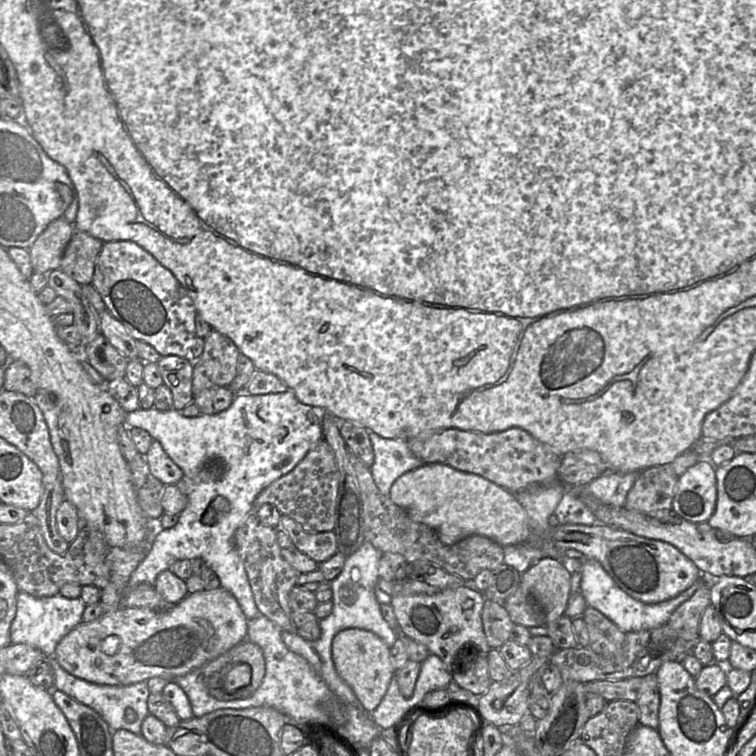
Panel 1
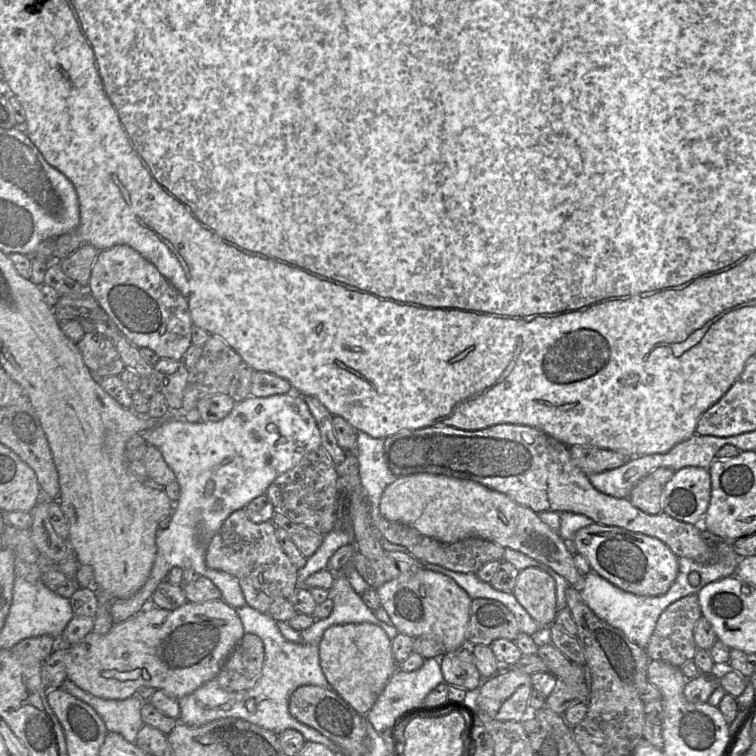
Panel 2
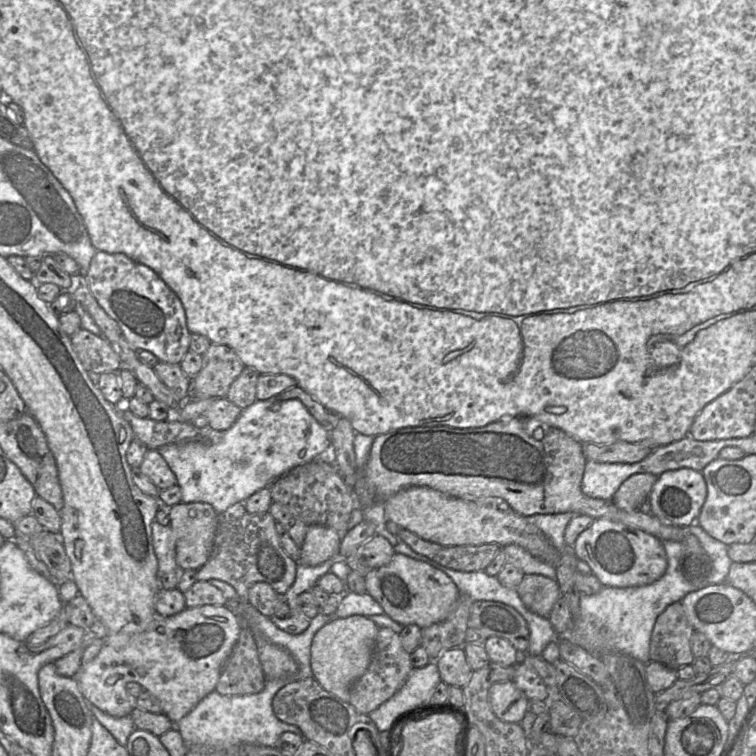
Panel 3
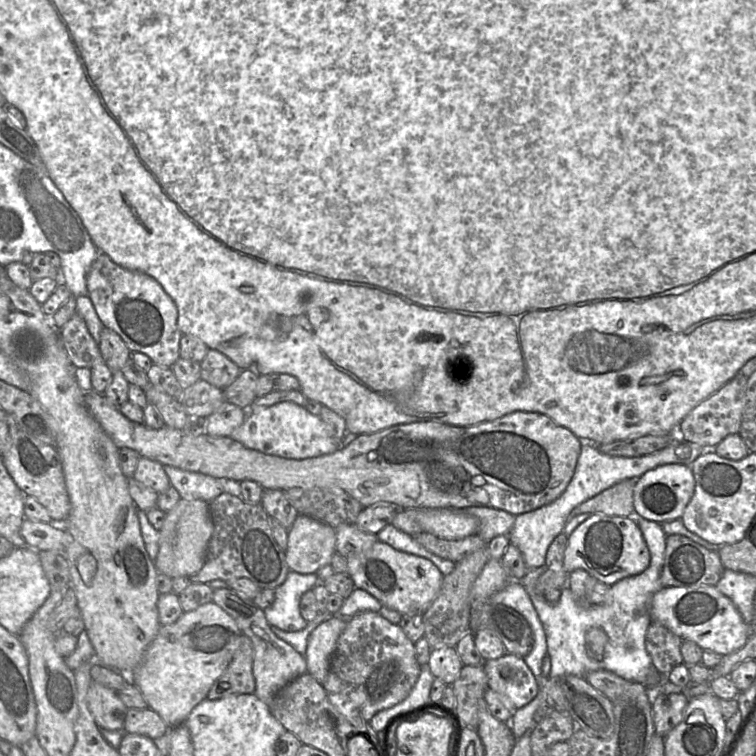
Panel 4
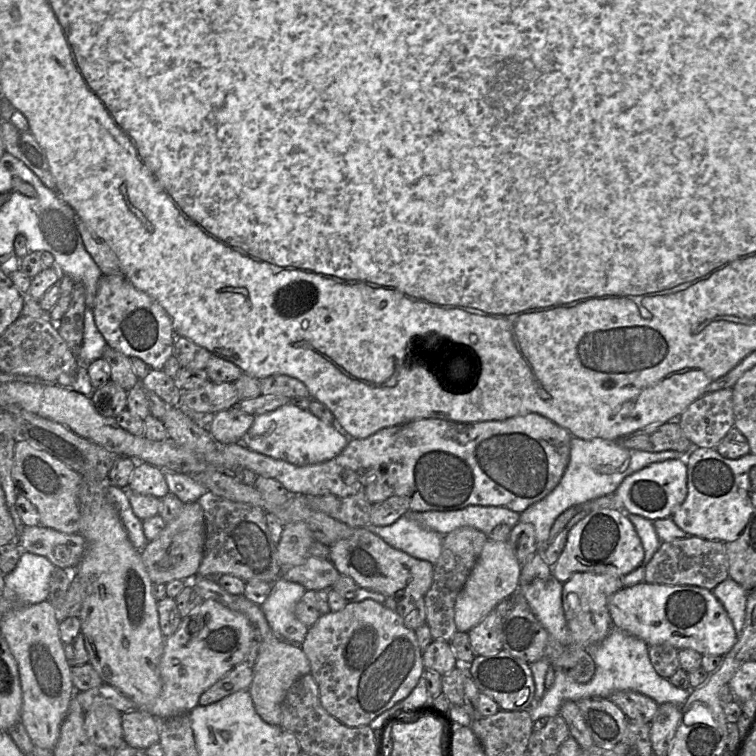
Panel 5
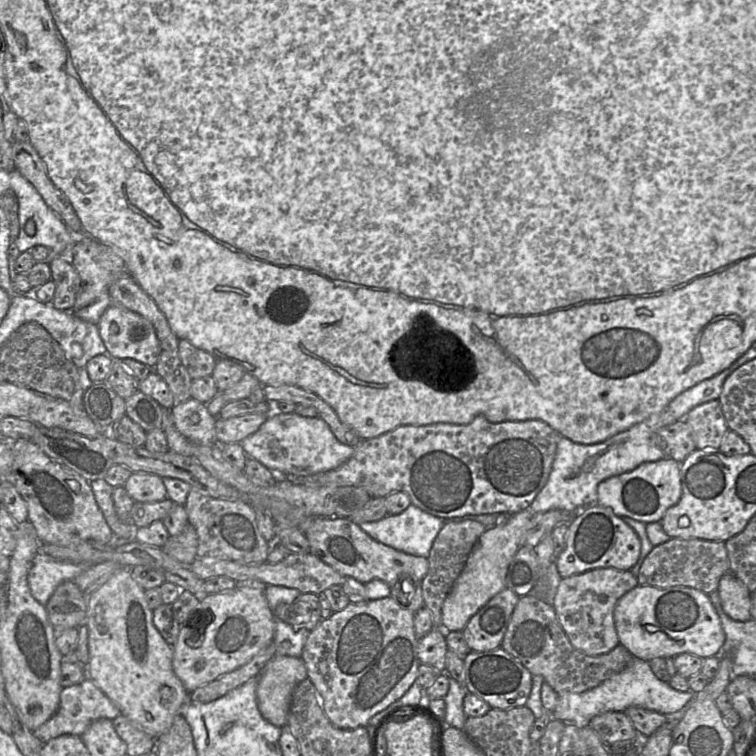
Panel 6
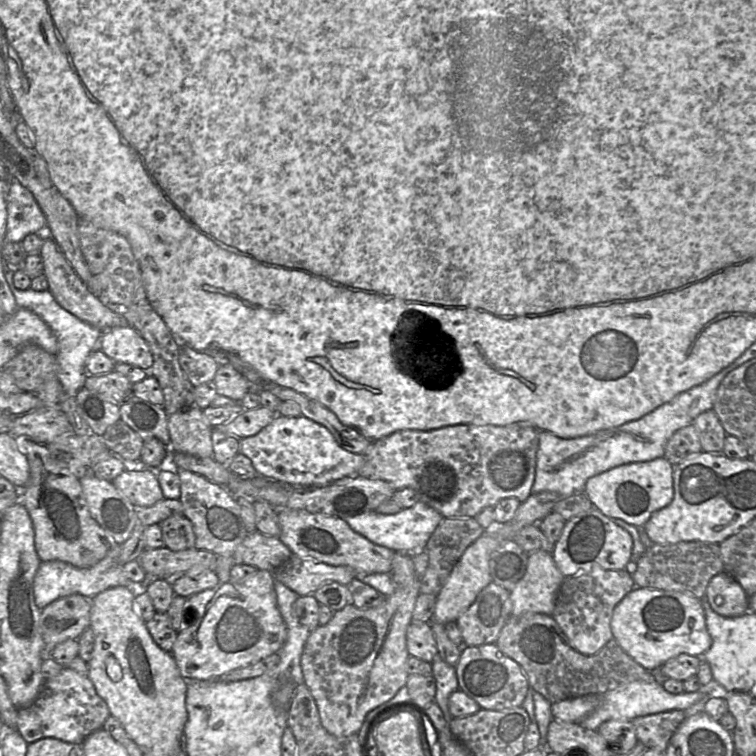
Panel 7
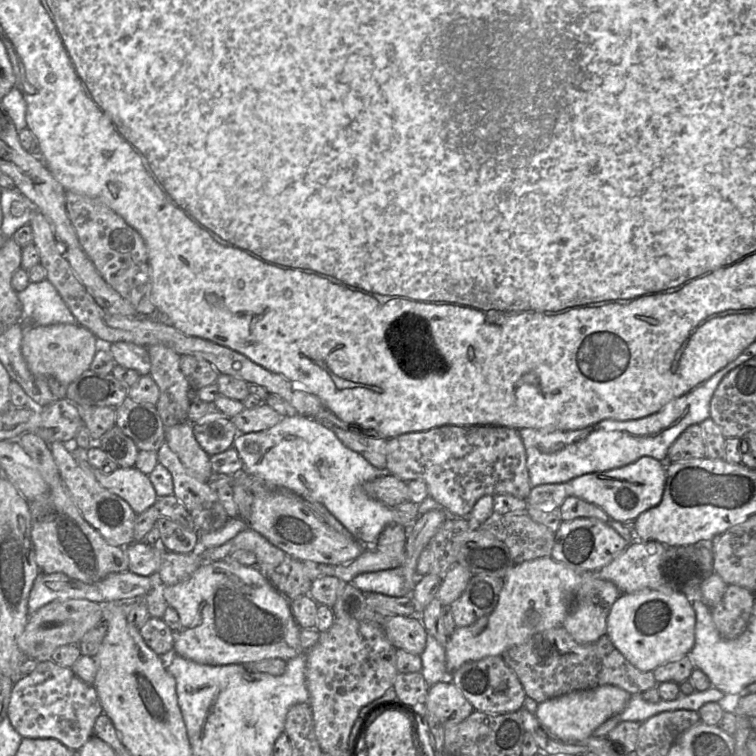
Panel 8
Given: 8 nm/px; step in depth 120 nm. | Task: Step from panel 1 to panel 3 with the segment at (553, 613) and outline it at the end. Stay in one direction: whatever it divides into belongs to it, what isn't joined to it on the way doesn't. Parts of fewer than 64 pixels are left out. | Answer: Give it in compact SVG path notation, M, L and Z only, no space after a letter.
M524 575L516 590L527 609L546 618L560 598L557 581L543 575Z

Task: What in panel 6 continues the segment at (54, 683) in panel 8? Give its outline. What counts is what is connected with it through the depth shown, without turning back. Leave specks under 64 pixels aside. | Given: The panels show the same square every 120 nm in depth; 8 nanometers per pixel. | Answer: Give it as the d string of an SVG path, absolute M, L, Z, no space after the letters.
M86 677L78 684L62 688L58 710L46 723L34 730L33 734L43 743L65 734L82 736L93 722L99 719L113 720L118 715L120 710L90 678Z

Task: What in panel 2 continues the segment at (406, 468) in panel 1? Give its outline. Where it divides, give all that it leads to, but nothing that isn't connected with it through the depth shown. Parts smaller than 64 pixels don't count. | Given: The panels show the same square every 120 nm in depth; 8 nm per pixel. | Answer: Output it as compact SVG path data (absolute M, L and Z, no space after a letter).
M357 431L357 460L361 484L370 504L379 507L385 489L397 480L384 456L384 439Z

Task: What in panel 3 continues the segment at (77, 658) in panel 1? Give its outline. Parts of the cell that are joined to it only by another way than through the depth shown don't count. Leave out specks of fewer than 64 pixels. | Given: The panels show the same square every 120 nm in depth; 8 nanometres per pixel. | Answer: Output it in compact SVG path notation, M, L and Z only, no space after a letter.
M227 605L185 607L173 616L156 615L144 631L131 635L123 648L114 648L110 644L104 644L92 661L81 666L75 679L83 697L113 717L131 714L136 698L132 698L127 693L126 685L136 682L160 701L163 713L175 724L206 695L215 690L221 671L238 641L241 630L242 623L239 617Z

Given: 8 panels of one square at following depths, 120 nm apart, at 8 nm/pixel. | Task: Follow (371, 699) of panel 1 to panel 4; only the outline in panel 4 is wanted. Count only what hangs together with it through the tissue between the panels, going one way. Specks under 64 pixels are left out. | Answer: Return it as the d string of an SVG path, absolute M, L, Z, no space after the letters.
M334 616L315 628L308 638L305 654L307 673L311 674L320 684L323 684L326 679L330 659L346 624L347 619Z

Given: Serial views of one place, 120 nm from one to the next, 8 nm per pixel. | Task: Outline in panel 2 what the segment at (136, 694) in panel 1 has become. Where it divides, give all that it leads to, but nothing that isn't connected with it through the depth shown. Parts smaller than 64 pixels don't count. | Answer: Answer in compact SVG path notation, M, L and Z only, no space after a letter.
M68 678L61 688L89 704L102 718L108 732L119 733L130 743L136 742L137 733L144 725L141 717L144 701L137 695L125 700L103 699L82 690Z

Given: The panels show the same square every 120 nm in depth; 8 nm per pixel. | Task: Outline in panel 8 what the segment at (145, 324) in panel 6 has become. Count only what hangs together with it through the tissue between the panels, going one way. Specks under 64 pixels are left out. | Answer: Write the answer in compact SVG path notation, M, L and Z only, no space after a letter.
M115 342L102 347L108 349L117 365L133 369L141 376L151 376L151 361L147 347L130 342Z

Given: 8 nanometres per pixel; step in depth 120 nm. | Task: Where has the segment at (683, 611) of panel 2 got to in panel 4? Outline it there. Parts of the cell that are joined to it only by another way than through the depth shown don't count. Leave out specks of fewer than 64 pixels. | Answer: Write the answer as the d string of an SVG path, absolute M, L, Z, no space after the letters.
M652 621L646 634L646 650L649 653L654 669L667 677L674 667L684 663L680 651L682 638L665 626Z

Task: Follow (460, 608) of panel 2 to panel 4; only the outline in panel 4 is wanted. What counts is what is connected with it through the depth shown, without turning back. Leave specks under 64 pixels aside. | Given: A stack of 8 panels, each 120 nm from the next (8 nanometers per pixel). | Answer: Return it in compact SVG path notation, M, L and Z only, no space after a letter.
M377 541L367 551L346 558L348 575L356 588L363 589L380 601L382 606L405 615L424 615L437 598L444 575L429 560L398 551Z

